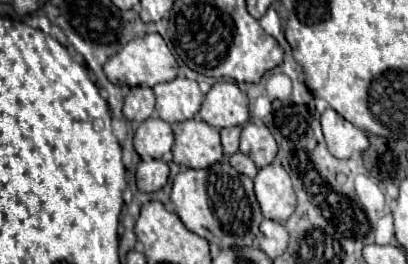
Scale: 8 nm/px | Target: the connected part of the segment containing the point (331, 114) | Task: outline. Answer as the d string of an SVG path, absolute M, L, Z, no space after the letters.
M326 109L322 115L322 131L330 153L338 159L350 159L352 153L368 149L368 135L338 115L334 109Z

